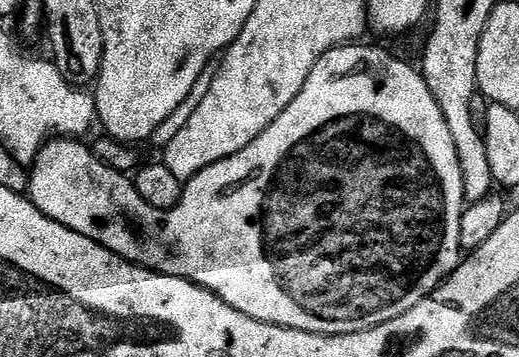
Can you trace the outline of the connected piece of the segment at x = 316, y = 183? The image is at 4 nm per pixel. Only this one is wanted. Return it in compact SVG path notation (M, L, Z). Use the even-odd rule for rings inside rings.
M346 46L323 54L323 58L315 62L315 70L311 70L311 78L307 78L295 102L291 102L291 106L287 106L287 110L283 110L283 114L279 114L279 118L275 118L275 122L271 122L271 126L267 126L267 130L263 130L263 134L259 134L251 146L239 150L239 154L223 158L223 162L207 166L207 170L190 178L184 185L181 200L168 212L143 202L143 198L139 198L136 183L126 173L111 170L111 166L103 166L103 162L95 158L90 145L81 144L85 142L77 138L53 138L42 146L37 161L31 165L28 199L44 216L50 216L55 222L99 242L111 250L113 255L122 256L141 268L150 268L152 272L190 280L200 288L211 290L223 298L227 306L247 314L247 318L284 328L301 328L304 332L312 332L319 325L319 331L324 336L355 334L383 322L391 322L391 318L399 318L399 314L411 310L411 306L432 294L461 263L463 249L459 242L459 222L465 213L467 201L453 135L451 130L447 130L443 110L439 110L439 102L435 102L420 71L414 65L412 68L396 60L391 53L381 48L361 47Z

